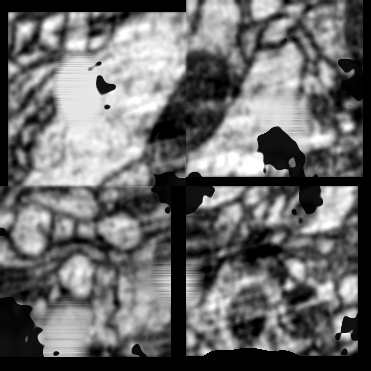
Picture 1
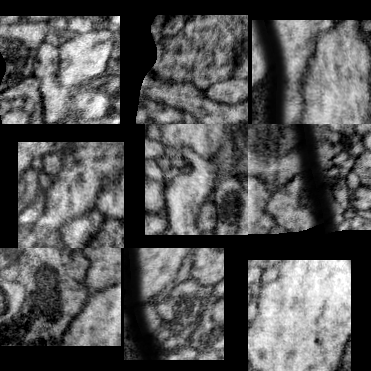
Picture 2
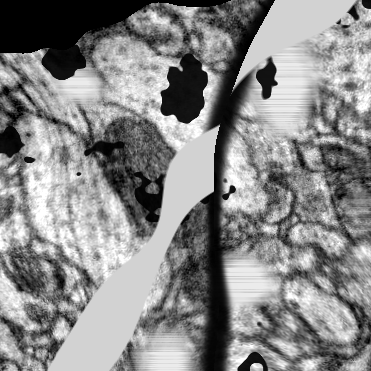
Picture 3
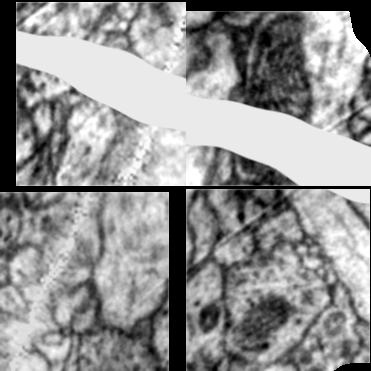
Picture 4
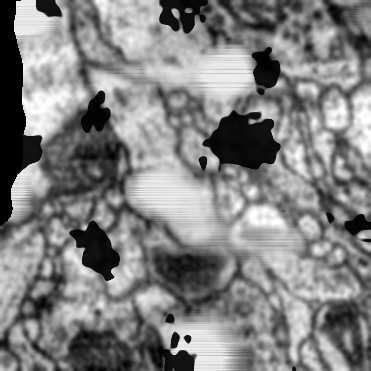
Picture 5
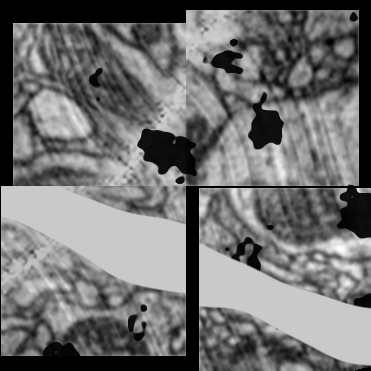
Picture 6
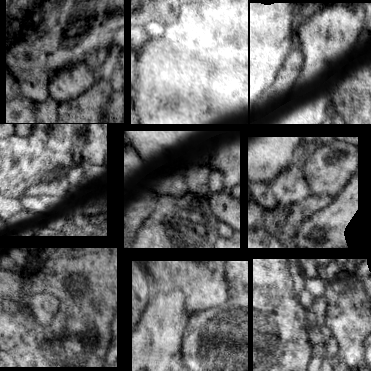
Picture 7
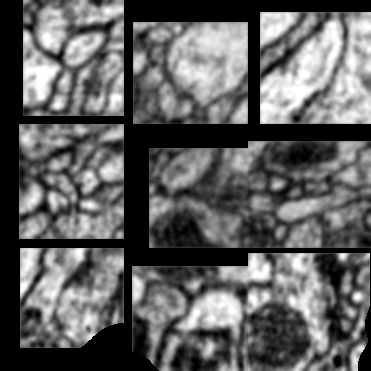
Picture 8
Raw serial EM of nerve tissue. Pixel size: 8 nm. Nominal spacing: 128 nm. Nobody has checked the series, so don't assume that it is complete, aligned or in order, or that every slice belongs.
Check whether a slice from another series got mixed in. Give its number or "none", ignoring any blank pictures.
6

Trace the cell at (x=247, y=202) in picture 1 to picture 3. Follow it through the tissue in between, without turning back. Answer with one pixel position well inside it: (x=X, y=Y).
(x=71, y=275)

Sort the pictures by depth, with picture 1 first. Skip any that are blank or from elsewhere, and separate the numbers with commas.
1, 3, 2, 7, 8, 5, 4

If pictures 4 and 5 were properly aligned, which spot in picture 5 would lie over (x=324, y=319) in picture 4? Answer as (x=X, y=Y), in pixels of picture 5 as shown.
(x=40, y=356)

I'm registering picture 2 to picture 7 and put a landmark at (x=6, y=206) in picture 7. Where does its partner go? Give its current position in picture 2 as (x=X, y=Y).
(x=216, y=104)

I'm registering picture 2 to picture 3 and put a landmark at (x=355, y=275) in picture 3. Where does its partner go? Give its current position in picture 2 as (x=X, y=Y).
(x=40, y=23)

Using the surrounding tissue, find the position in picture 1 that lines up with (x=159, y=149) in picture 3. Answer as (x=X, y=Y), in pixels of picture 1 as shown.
(x=185, y=107)

